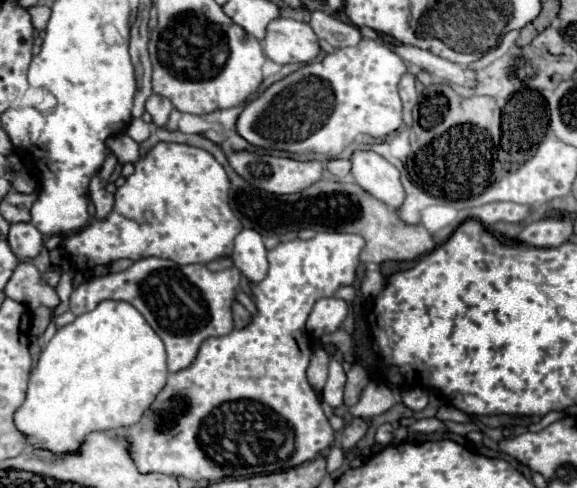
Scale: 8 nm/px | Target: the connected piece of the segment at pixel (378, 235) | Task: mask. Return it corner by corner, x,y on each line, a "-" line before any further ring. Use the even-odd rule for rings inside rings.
154,128
150,138
142,142
140,150
146,154
150,148
154,148
158,142
180,142
188,146
202,148
210,152
226,170
232,186
230,186
230,208
236,214
236,218
242,222
244,228
252,228
262,236
278,236
288,230
302,230
312,228
316,232
352,232
360,234
366,240
364,250
360,252
360,260
364,264
368,262
386,262
386,260
412,260
420,254
426,254
434,248
430,232
426,232
422,226
408,226
404,224
392,208
388,208
384,202
376,200
368,192
364,192
354,182
336,182
336,180
318,180
316,184
304,188
296,194
276,196
270,192
264,192
260,188
250,186
242,176
238,176
232,166
228,164
224,152
220,146
216,146
212,140
200,134
184,134
180,130
170,132
166,128

